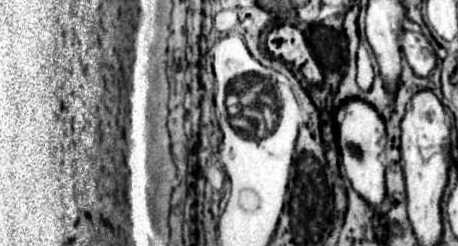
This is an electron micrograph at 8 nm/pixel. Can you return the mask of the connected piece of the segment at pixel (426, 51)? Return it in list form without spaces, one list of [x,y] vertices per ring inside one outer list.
[[[404,31],[402,33],[402,51],[412,67],[414,75],[428,77],[430,71],[436,67],[436,53],[426,37],[418,31]]]

